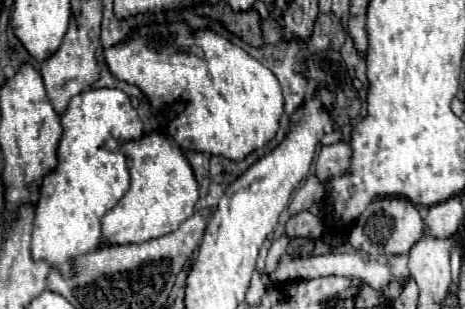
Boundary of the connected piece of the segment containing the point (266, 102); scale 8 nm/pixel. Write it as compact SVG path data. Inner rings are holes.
M151 23L137 29L125 43L105 49L105 61L117 79L137 85L149 97L149 103L159 111L177 99L185 99L185 111L167 121L167 133L183 151L199 151L227 157L231 161L241 161L251 151L271 141L279 131L279 119L283 115L285 101L273 71L265 65L259 65L259 61L247 55L241 47L231 45L231 41L209 29L195 31L185 23Z

